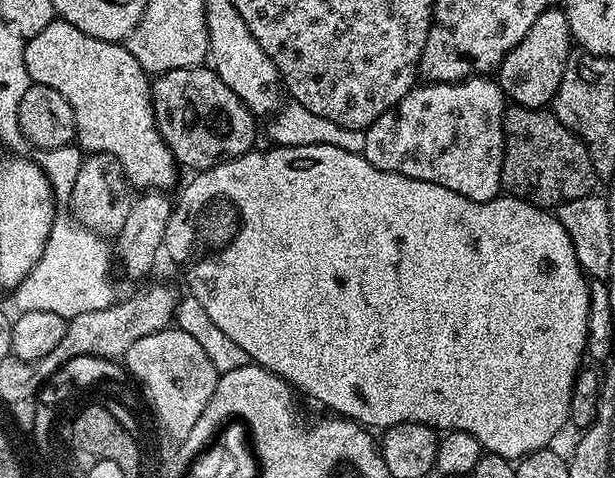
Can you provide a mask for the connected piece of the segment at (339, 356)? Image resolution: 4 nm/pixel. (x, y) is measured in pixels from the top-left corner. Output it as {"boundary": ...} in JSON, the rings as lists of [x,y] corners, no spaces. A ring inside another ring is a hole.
{"boundary":[[[278,145],[268,146],[268,151],[252,149],[241,157],[230,159],[224,163],[218,163],[207,171],[198,172],[195,180],[180,193],[179,199],[174,200],[169,217],[169,225],[165,225],[165,237],[163,247],[165,255],[168,255],[175,263],[183,266],[183,275],[187,278],[186,290],[197,301],[201,301],[205,313],[211,318],[231,340],[237,341],[241,349],[245,349],[248,360],[252,364],[261,366],[271,371],[277,377],[291,384],[296,392],[308,395],[319,403],[328,407],[328,412],[344,419],[353,419],[356,423],[368,428],[386,429],[402,423],[420,423],[426,427],[434,427],[436,432],[460,431],[469,433],[469,437],[477,437],[477,441],[483,446],[484,452],[492,455],[500,455],[512,461],[518,461],[524,455],[534,451],[542,451],[548,446],[547,443],[559,430],[568,426],[569,401],[573,393],[575,378],[579,376],[584,366],[585,352],[587,350],[587,326],[589,325],[589,301],[591,300],[591,283],[588,276],[583,274],[581,265],[577,261],[577,253],[573,253],[573,241],[569,241],[569,233],[565,233],[565,225],[550,210],[535,207],[532,203],[526,203],[524,199],[514,199],[512,195],[500,193],[489,201],[473,201],[461,193],[453,193],[453,189],[445,189],[441,185],[433,185],[429,181],[417,181],[413,177],[405,177],[401,173],[389,173],[385,169],[377,169],[377,165],[370,163],[361,153],[349,153],[345,149],[337,149],[337,145],[297,145],[296,147],[281,147]]]}

